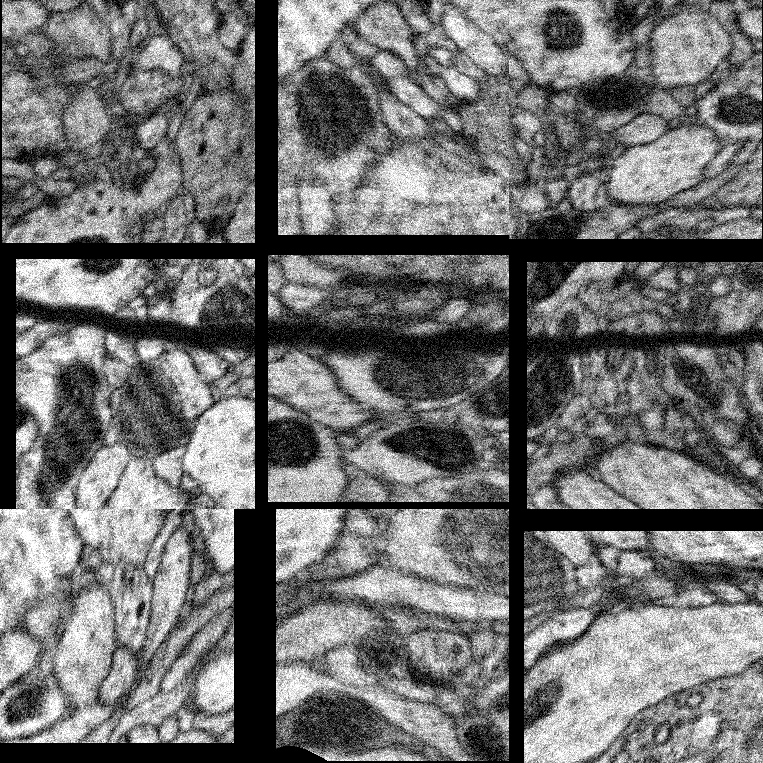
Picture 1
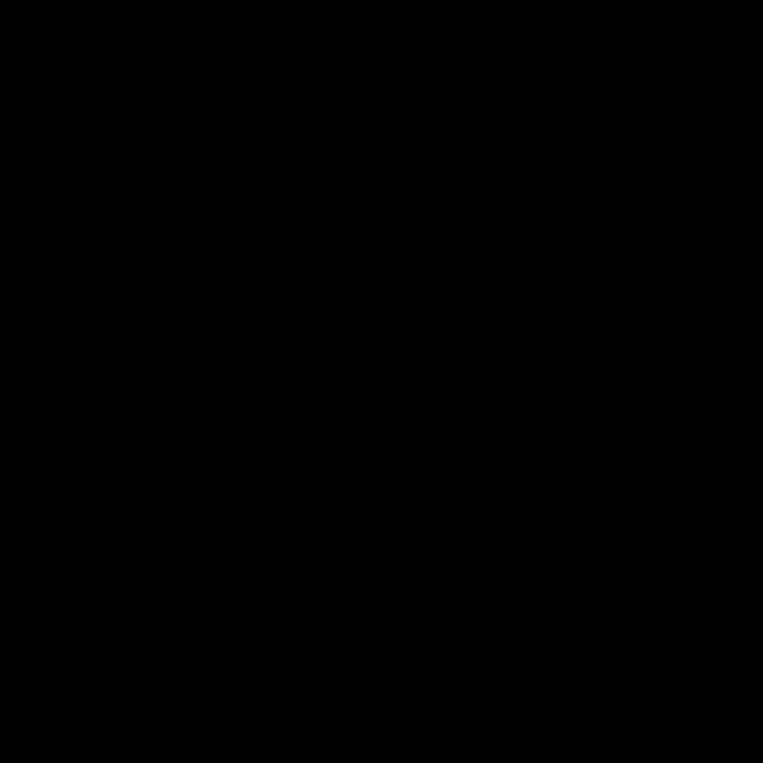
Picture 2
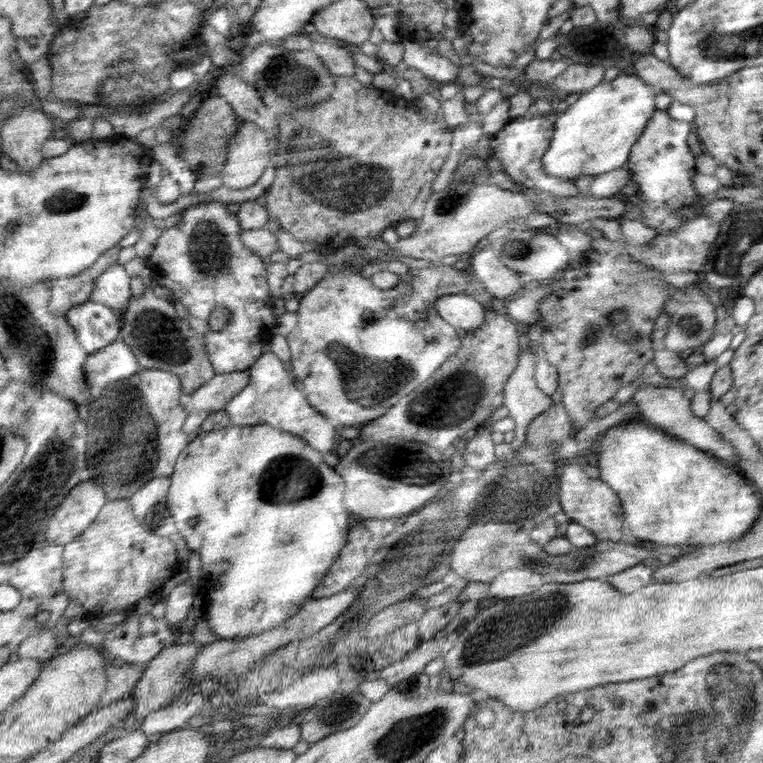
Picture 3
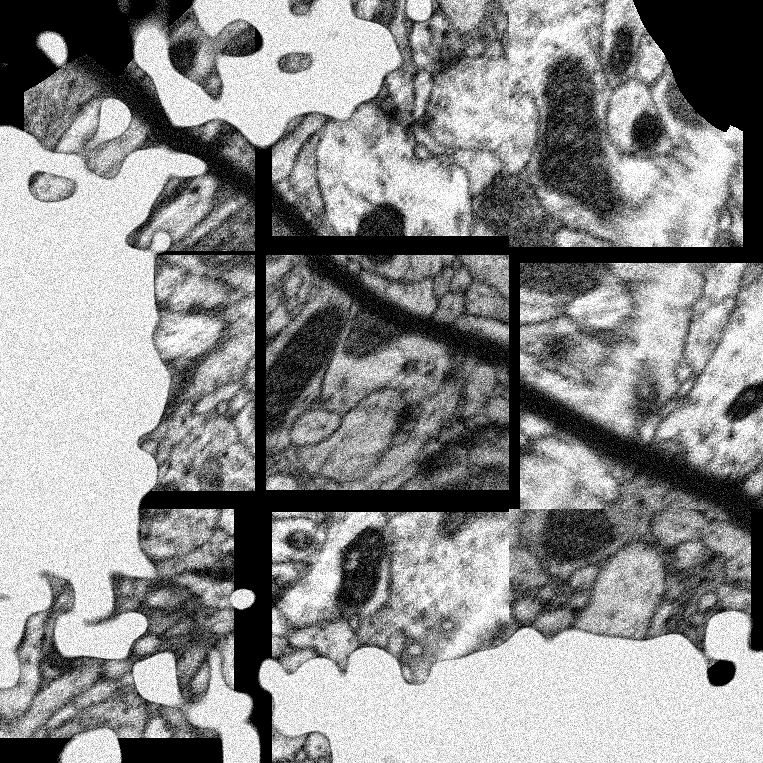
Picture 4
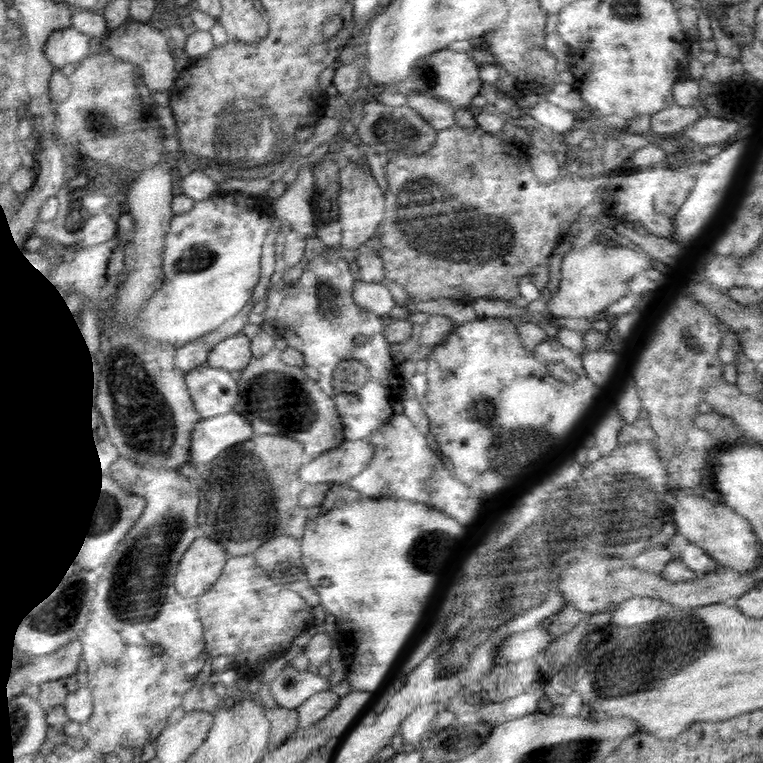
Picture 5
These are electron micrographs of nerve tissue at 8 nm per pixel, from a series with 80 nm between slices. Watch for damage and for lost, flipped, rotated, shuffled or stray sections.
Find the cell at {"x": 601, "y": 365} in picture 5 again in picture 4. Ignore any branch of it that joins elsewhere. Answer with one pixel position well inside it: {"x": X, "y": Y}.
{"x": 311, "y": 427}

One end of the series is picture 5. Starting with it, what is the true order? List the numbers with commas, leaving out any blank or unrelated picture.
5, 3, 4, 1

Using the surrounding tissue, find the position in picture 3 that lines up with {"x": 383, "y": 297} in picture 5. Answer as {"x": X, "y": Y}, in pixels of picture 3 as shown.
{"x": 261, "y": 242}

